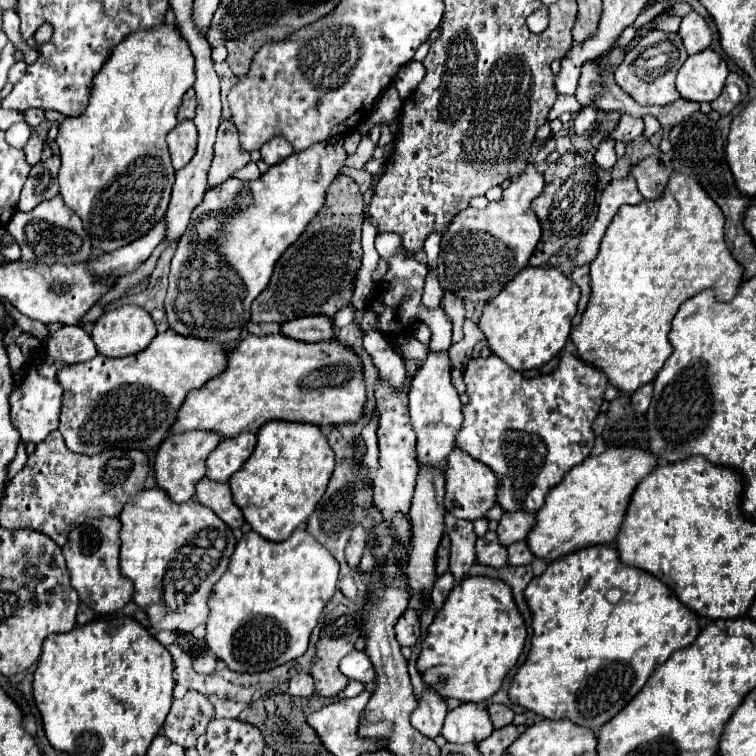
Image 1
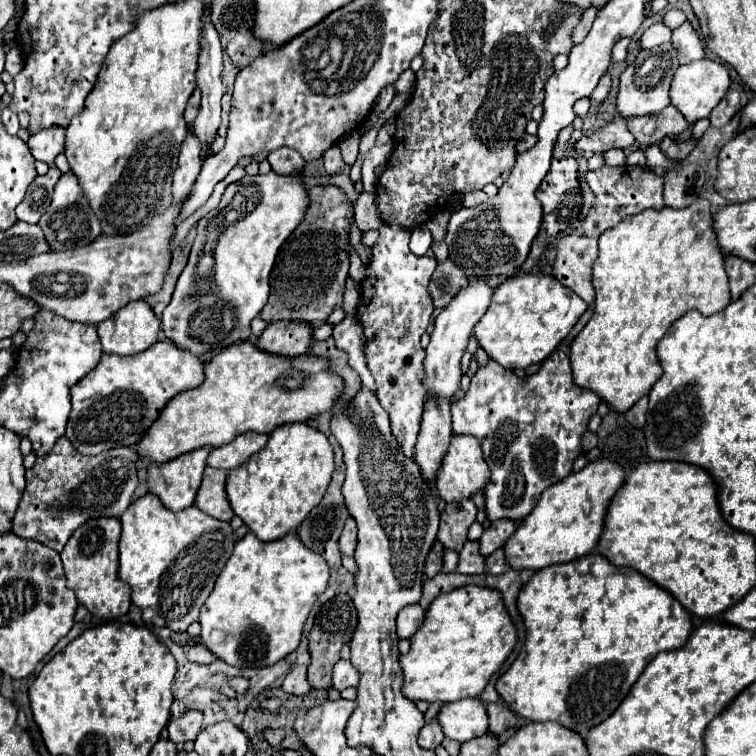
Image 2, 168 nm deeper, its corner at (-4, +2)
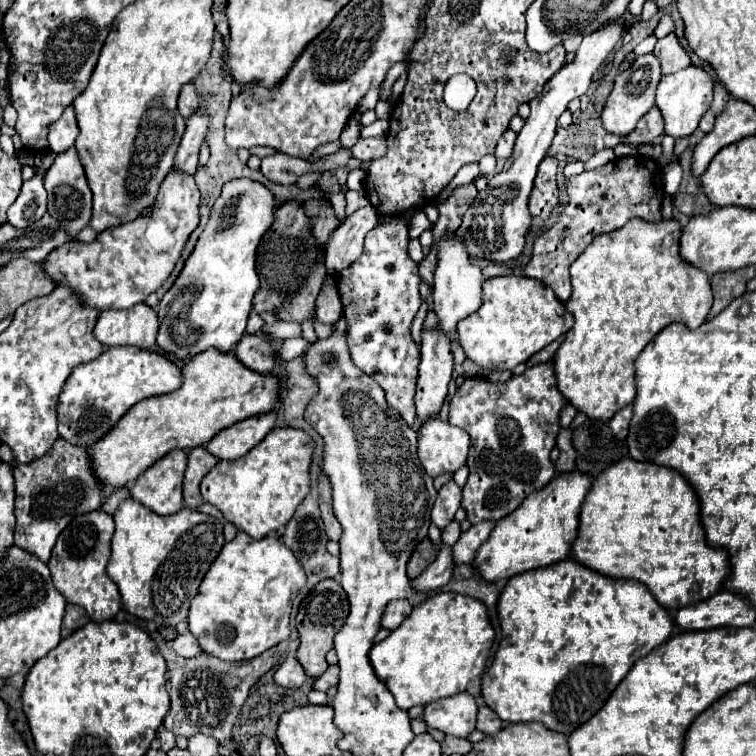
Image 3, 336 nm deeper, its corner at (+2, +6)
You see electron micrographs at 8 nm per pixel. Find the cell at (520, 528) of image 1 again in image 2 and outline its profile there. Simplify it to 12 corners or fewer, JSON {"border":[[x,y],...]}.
{"border":[[492,522],[480,536],[480,552],[490,556],[504,546],[518,524]]}

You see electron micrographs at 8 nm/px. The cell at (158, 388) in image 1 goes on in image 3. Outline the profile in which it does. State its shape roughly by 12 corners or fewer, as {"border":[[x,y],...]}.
{"border":[[108,348],[68,376],[58,434],[98,442],[182,372],[158,352]]}

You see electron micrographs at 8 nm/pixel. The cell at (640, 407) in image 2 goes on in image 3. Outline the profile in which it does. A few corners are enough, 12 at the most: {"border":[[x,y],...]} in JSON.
{"border":[[632,406],[616,412],[608,422],[618,440],[626,438]]}

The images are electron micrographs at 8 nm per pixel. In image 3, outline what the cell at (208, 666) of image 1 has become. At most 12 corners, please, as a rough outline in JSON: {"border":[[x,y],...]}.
{"border":[[186,632],[172,640],[172,650],[182,658],[200,654],[200,644]]}

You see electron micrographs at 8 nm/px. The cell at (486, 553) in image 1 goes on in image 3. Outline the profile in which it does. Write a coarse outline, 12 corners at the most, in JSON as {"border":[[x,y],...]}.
{"border":[[450,546],[412,580],[416,594],[428,594],[450,582],[454,570]]}

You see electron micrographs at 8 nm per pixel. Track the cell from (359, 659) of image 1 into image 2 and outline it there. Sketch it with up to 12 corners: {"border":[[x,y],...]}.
{"border":[[338,660],[334,666],[334,688],[356,686],[360,672],[350,660]]}

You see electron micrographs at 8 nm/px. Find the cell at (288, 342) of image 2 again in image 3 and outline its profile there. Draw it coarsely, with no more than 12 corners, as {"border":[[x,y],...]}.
{"border":[[246,334],[234,356],[250,370],[266,374],[276,354],[264,334]]}

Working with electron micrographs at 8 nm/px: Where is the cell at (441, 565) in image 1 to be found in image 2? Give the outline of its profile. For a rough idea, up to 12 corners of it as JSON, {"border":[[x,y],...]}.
{"border":[[434,542],[424,574],[434,578],[442,570],[444,546]]}

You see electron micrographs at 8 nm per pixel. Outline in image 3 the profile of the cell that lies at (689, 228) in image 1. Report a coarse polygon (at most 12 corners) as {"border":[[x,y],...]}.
{"border":[[634,218],[570,266],[560,394],[608,422],[662,328],[714,298],[678,220]]}

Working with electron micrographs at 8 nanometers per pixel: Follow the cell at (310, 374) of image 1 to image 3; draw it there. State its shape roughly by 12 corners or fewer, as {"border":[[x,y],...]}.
{"border":[[194,356],[88,448],[102,488],[274,410],[278,378]]}

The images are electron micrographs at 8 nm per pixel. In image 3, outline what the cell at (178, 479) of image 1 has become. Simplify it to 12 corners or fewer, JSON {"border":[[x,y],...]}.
{"border":[[172,450],[130,486],[160,516],[178,512],[188,450]]}

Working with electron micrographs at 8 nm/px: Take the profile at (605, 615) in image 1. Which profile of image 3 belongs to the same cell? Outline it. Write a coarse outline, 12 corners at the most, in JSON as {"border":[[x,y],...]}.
{"border":[[568,558],[516,574],[482,698],[570,734],[674,622]]}

